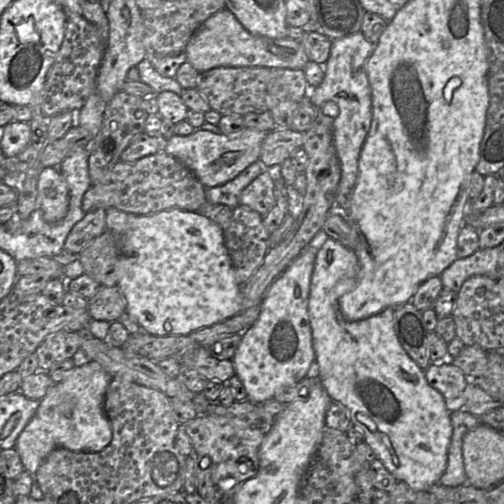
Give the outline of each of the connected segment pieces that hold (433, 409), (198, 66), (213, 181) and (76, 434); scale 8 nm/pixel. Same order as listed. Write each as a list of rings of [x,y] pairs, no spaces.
[[[327,238],[317,250],[314,268],[310,281],[310,293],[308,302],[309,320],[312,332],[313,349],[315,353],[315,363],[311,365],[306,377],[318,377],[322,386],[330,396],[333,402],[340,403],[346,408],[350,415],[351,425],[359,429],[363,435],[363,441],[368,444],[386,469],[399,481],[406,483],[415,491],[423,491],[438,484],[447,465],[448,448],[452,435],[452,425],[450,420],[450,411],[445,405],[443,396],[429,385],[422,370],[405,352],[401,346],[394,329],[394,307],[387,307],[381,312],[368,318],[349,321],[345,319],[339,308],[339,299],[342,295],[352,290],[356,284],[358,273],[358,260],[353,249]]]
[[[226,9],[206,19],[186,47],[187,61],[200,73],[217,67],[278,67],[304,69],[309,58],[300,44],[289,37],[272,39],[253,35]]]
[[[251,128],[229,135],[197,129],[191,135],[173,135],[167,140],[165,151],[189,168],[205,188],[216,187],[234,179],[248,166],[259,161],[266,134]]]
[[[94,361],[76,366],[61,382],[55,383],[17,438],[17,450],[24,471],[34,475],[55,448],[74,452],[100,452],[112,440],[112,427],[104,411],[104,399],[112,376]]]

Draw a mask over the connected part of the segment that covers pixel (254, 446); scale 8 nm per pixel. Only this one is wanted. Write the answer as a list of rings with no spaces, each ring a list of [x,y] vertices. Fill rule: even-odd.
[[[199,414],[181,426],[191,439],[194,455],[210,458],[213,484],[224,498],[233,497],[244,482],[258,473],[258,451],[265,437],[258,427],[248,425],[239,419],[208,414]]]

